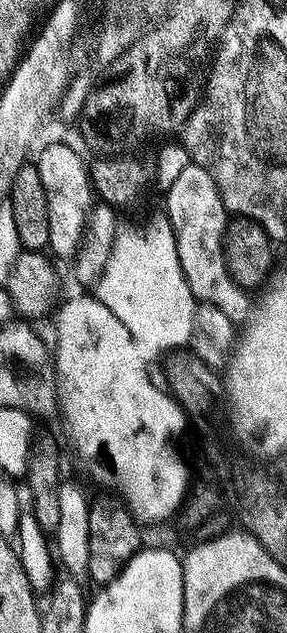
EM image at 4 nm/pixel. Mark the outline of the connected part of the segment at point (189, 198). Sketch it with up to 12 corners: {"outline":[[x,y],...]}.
{"outline":[[185,165],[166,215],[197,303],[237,324],[254,313],[224,255],[218,184]]}

